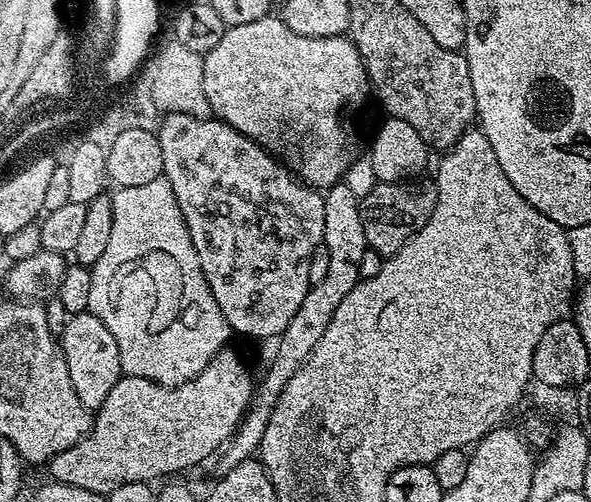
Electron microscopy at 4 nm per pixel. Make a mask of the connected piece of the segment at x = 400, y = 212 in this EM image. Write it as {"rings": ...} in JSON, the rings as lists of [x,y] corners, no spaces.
{"rings":[[[402,182],[399,184],[374,183],[374,188],[366,196],[360,197],[359,218],[363,221],[365,243],[377,251],[382,258],[394,256],[403,245],[431,218],[437,201],[437,185]]]}

